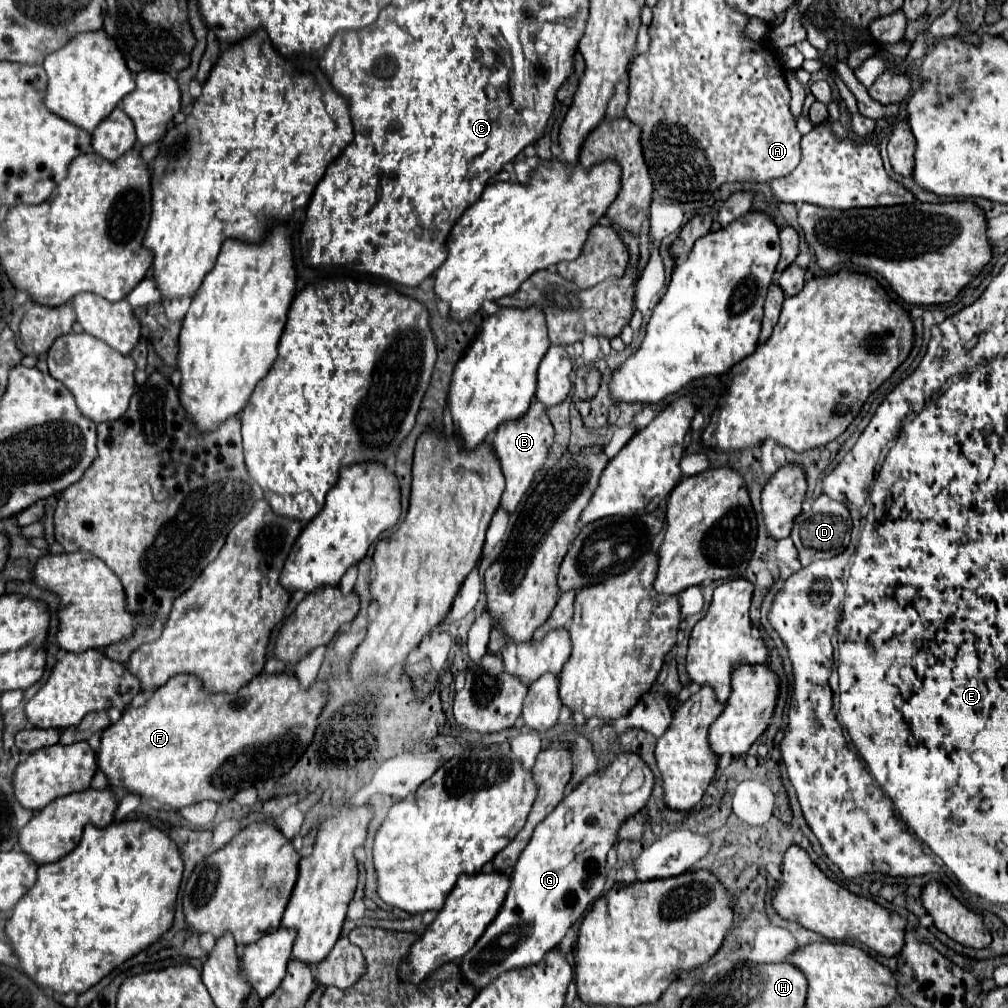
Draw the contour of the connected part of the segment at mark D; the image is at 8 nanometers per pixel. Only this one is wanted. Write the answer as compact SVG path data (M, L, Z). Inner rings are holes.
M825 493L821 497L817 497L813 507L809 511L801 513L795 519L795 525L793 525L793 531L791 531L793 543L795 543L797 551L799 551L801 565L807 567L817 559L831 559L831 557L843 553L847 549L847 545L849 545L851 529L853 529L853 521L851 521L849 509L843 503L833 501Z

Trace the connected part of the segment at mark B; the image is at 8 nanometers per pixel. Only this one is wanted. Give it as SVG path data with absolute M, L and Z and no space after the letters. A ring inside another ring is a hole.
M533 401L529 411L523 415L523 419L513 419L511 423L501 423L501 427L495 431L493 449L501 461L501 469L503 469L505 481L507 481L507 487L505 487L503 499L501 499L501 507L505 507L509 513L515 511L517 503L529 489L529 485L535 477L535 471L539 471L543 467L543 463L547 459L547 451L553 445L555 433L553 433L553 425L545 411L547 411L547 407L543 407L543 403Z

